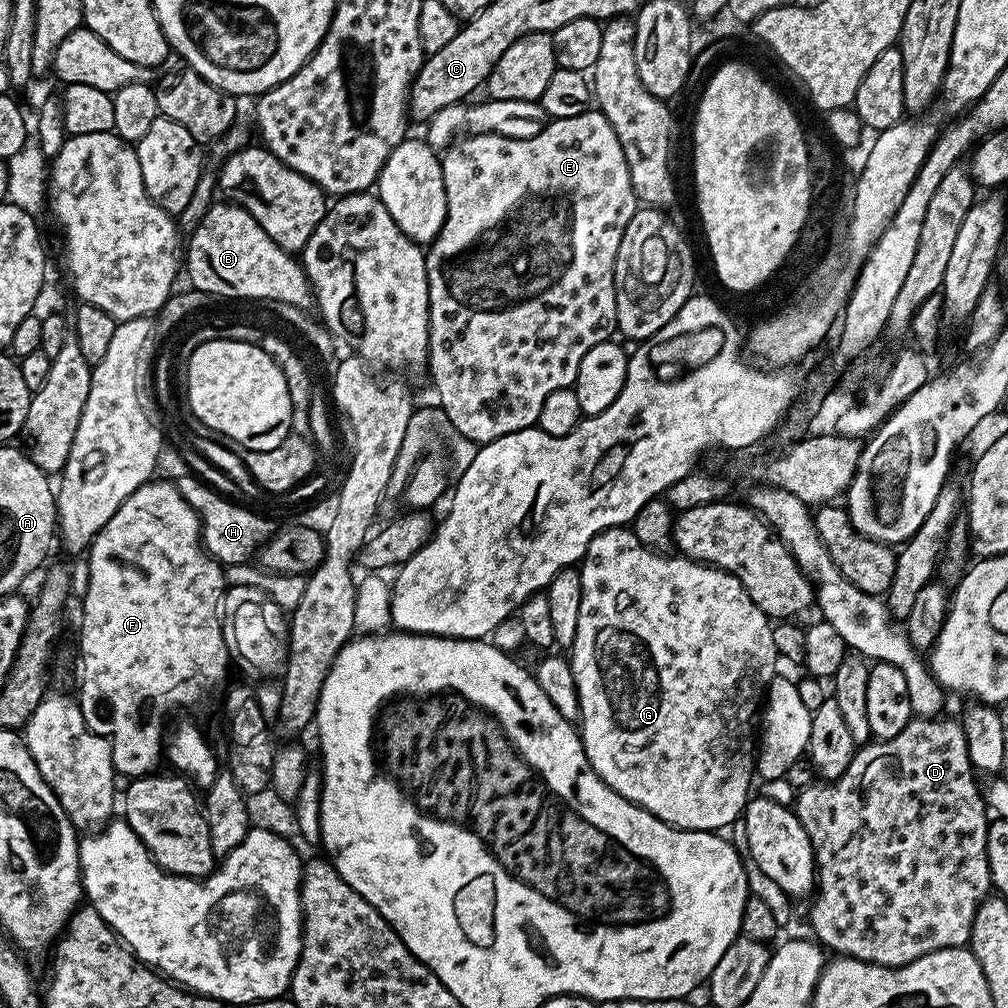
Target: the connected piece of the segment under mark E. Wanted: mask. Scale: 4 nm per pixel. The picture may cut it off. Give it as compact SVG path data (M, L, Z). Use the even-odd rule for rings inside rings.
M589 110L574 118L549 119L545 129L534 138L515 140L496 133L465 135L449 144L442 156L444 185L446 186L446 218L442 230L427 249L424 261L428 275L428 363L426 372L432 375L436 396L444 407L443 415L453 424L455 431L477 445L489 444L506 434L514 434L523 428L531 428L540 419L542 402L546 402L554 390L571 388L578 378L578 366L582 358L594 346L612 340L616 326L616 287L614 266L618 258L618 246L630 218L634 218L638 201L630 182L630 170L626 166L626 154L622 154L622 142L614 134L614 126L599 110Z

